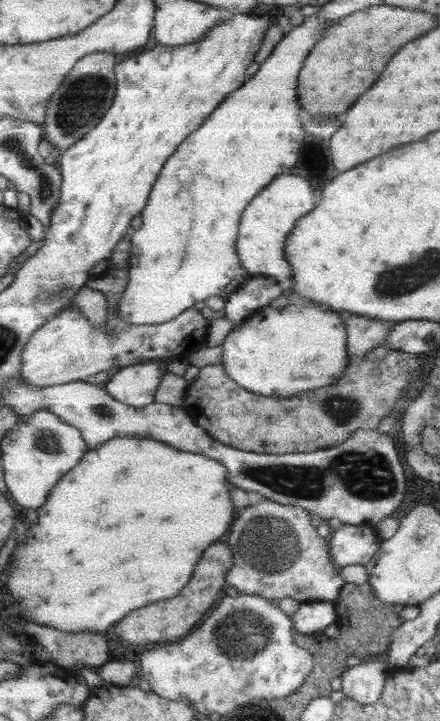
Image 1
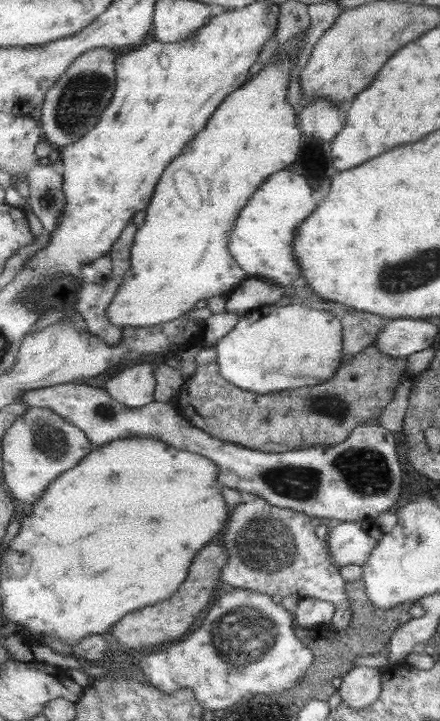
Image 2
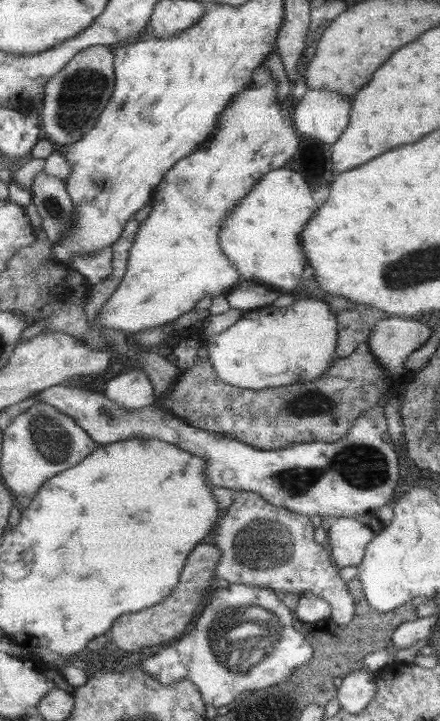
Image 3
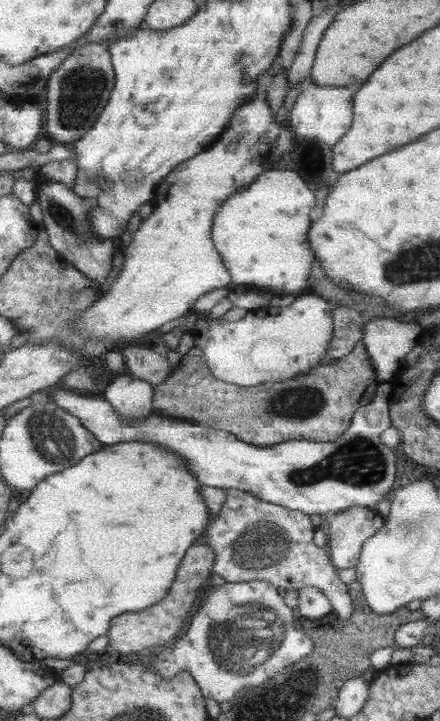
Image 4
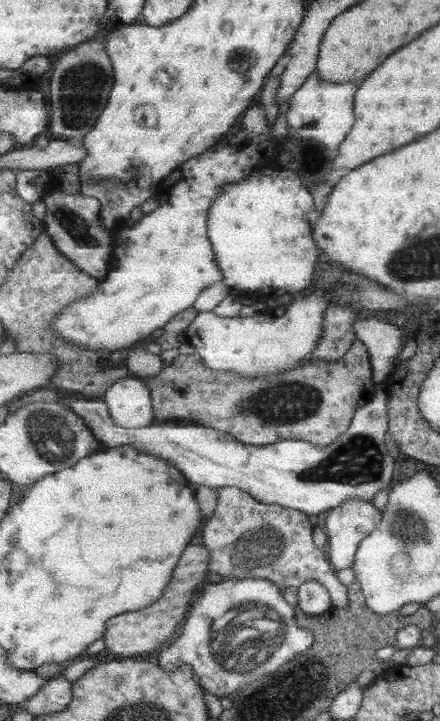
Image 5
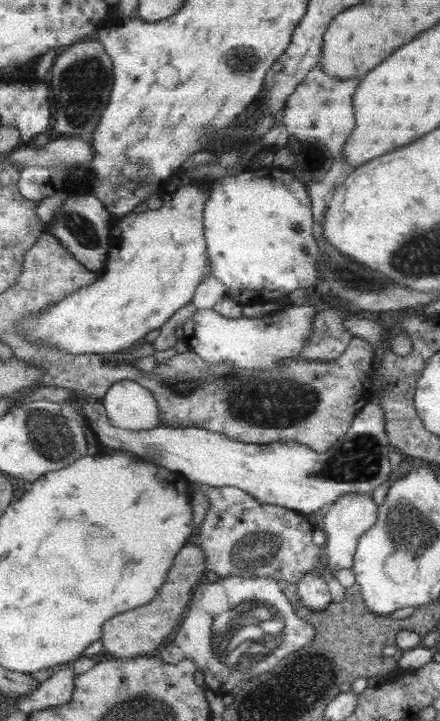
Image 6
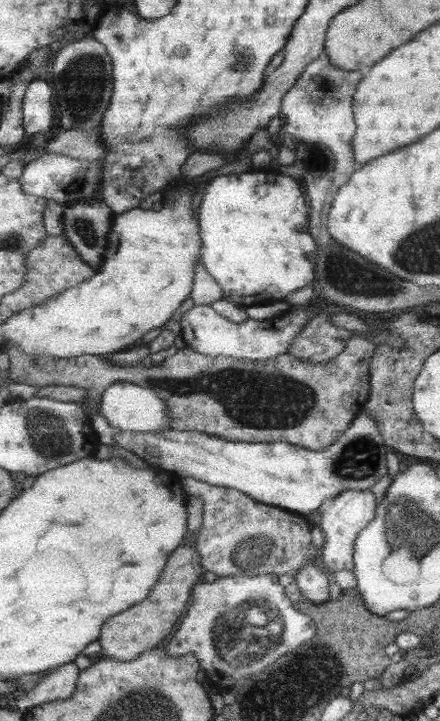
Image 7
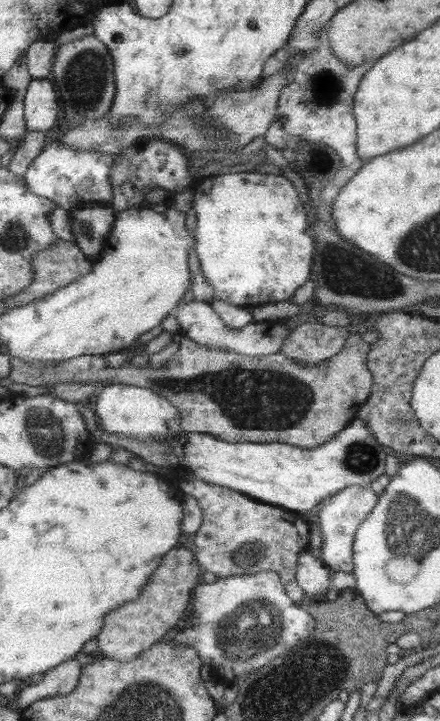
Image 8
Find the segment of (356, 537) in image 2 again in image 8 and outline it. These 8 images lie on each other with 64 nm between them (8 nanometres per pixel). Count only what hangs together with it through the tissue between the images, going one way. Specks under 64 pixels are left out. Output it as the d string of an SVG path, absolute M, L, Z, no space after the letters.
M350 486L340 490L322 504L320 514L318 514L322 545L318 549L317 555L332 572L353 572L353 542L356 530L376 505L378 497L379 495L369 487Z

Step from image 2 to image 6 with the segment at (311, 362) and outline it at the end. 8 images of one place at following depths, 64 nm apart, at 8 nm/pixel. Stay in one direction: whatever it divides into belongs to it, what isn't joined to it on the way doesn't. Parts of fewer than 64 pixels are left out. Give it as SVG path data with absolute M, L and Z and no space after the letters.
M286 304L282 309L274 310L264 317L242 316L240 318L226 318L212 309L197 309L192 317L182 325L184 339L190 351L194 351L202 357L206 363L220 363L228 361L230 365L236 365L243 369L274 369L280 367L282 361L288 358L298 358L302 353L302 347L306 345L306 339L310 339L312 333L312 321L316 317L314 306L300 306L300 304Z

